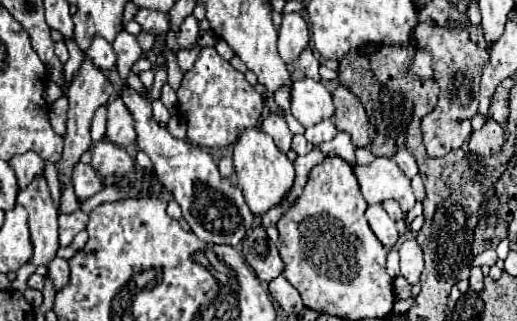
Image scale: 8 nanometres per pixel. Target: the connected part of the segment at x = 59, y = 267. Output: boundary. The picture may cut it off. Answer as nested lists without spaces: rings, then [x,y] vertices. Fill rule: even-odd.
[[[54,258],[50,264],[48,264],[48,274],[54,282],[54,288],[56,290],[62,290],[68,280],[70,280],[70,266],[68,266],[68,260],[64,258]]]

